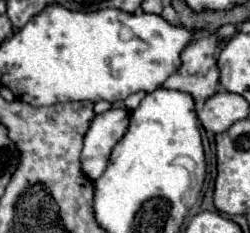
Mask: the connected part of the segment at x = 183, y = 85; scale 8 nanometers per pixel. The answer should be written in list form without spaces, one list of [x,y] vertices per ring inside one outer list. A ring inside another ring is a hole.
[[[224,25],[212,35],[208,35],[208,31],[198,31],[192,43],[188,43],[180,53],[182,65],[162,83],[162,87],[190,93],[196,101],[212,97],[218,87],[218,67],[214,59],[218,39],[228,39],[234,33],[234,25]]]

